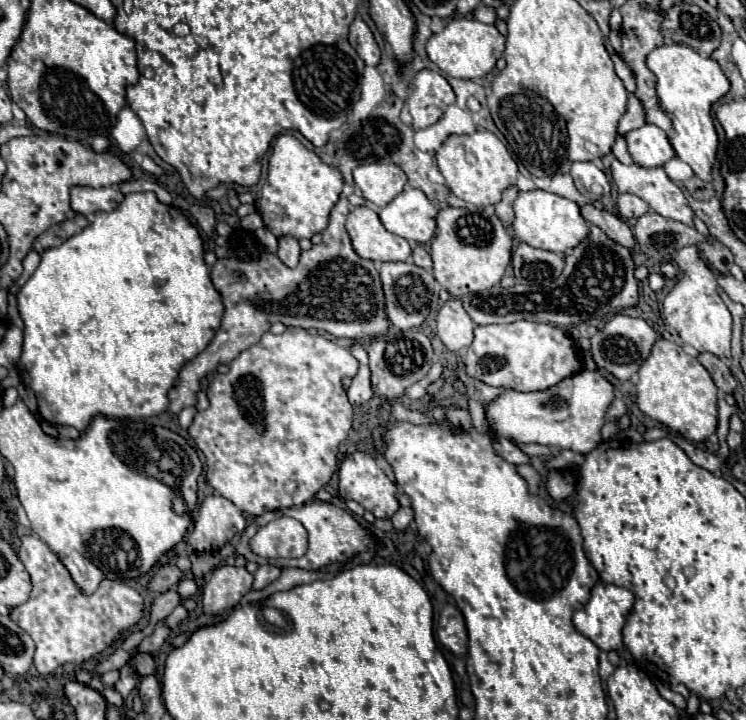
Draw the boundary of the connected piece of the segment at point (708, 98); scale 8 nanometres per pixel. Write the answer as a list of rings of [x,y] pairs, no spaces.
[[[665,43],[657,49],[653,49],[649,55],[647,55],[647,67],[655,73],[657,77],[657,97],[659,97],[659,107],[661,111],[671,119],[673,123],[673,139],[671,139],[671,145],[677,153],[677,157],[681,161],[685,161],[693,173],[697,177],[701,177],[703,181],[709,181],[711,179],[711,167],[713,167],[713,161],[715,161],[715,153],[717,153],[717,133],[715,133],[715,127],[713,127],[713,121],[711,121],[711,105],[715,101],[719,101],[727,91],[729,91],[729,81],[725,77],[725,73],[721,71],[719,63],[711,57],[705,57],[701,53],[697,53],[693,47],[687,47],[687,45],[677,45],[677,43]]]

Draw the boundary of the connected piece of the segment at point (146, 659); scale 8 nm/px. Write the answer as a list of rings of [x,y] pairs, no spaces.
[[[139,653],[131,663],[133,663],[133,673],[137,673],[139,677],[151,675],[155,671],[155,663],[149,653]]]

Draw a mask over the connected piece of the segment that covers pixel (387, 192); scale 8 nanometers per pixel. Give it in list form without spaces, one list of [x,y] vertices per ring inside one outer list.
[[[369,163],[353,171],[355,185],[363,197],[379,207],[385,207],[407,185],[407,175],[395,163]]]

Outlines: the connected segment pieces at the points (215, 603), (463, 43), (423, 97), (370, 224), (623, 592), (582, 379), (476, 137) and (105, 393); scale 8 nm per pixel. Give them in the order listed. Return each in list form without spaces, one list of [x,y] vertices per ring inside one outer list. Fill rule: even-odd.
[[[217,567],[203,587],[203,609],[211,615],[231,611],[253,589],[253,575],[245,567]]]
[[[471,17],[453,19],[441,33],[433,35],[427,43],[427,55],[429,59],[449,77],[461,77],[461,79],[477,79],[485,77],[493,71],[497,59],[503,57],[505,51],[505,37],[497,31],[495,25],[479,23]]]
[[[423,69],[413,79],[409,93],[409,109],[413,115],[413,127],[425,129],[441,119],[445,107],[455,103],[455,93],[449,81],[429,69]]]
[[[369,207],[351,209],[347,217],[347,233],[355,253],[373,263],[407,261],[411,257],[409,241],[389,233],[379,221],[379,215]]]
[[[597,583],[591,591],[591,599],[587,601],[587,605],[579,611],[573,613],[573,625],[577,627],[579,633],[583,633],[585,637],[589,637],[599,649],[603,651],[619,651],[623,647],[623,639],[621,639],[621,629],[625,625],[625,619],[633,607],[633,593],[621,585],[613,585],[613,583]]]
[[[579,371],[573,377],[537,393],[517,393],[515,389],[505,389],[497,399],[485,405],[485,413],[491,431],[513,443],[539,443],[585,455],[601,443],[605,411],[613,397],[615,391],[611,383],[603,379],[599,371]]]
[[[477,131],[473,135],[451,135],[437,151],[437,165],[443,173],[447,187],[463,201],[475,207],[497,205],[501,193],[513,187],[519,175],[519,167],[506,145],[489,131]]]
[[[155,193],[125,195],[125,199],[121,201],[121,205],[115,211],[111,211],[111,213],[99,211],[97,219],[89,227],[85,227],[81,233],[69,237],[57,249],[49,249],[41,255],[37,269],[33,271],[33,275],[27,279],[27,283],[17,293],[19,313],[21,313],[21,319],[25,323],[23,353],[21,353],[21,359],[17,363],[17,369],[19,369],[23,383],[27,383],[33,389],[33,393],[37,397],[39,413],[45,421],[55,423],[55,425],[57,423],[59,425],[71,425],[71,427],[83,431],[95,415],[105,415],[105,417],[115,417],[115,419],[139,419],[139,417],[161,415],[167,411],[169,391],[171,391],[171,387],[177,385],[177,377],[179,377],[181,367],[187,365],[189,361],[193,361],[193,357],[197,357],[209,345],[209,341],[217,333],[219,321],[223,317],[223,301],[221,301],[221,295],[217,293],[217,289],[213,287],[211,275],[205,267],[204,256],[203,241],[199,237],[197,227],[189,221],[189,217],[181,209],[161,203]],[[151,281],[153,283],[165,281],[165,285],[155,287],[155,285],[151,285]]]

